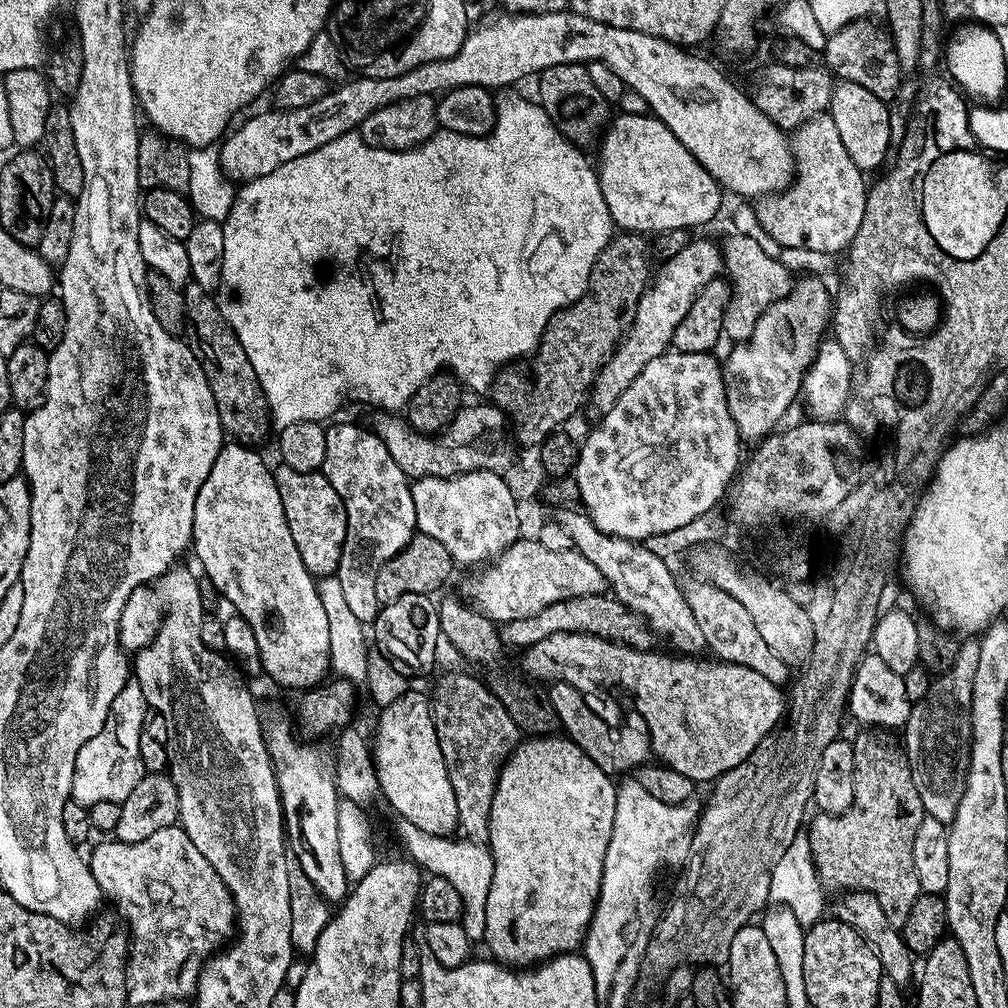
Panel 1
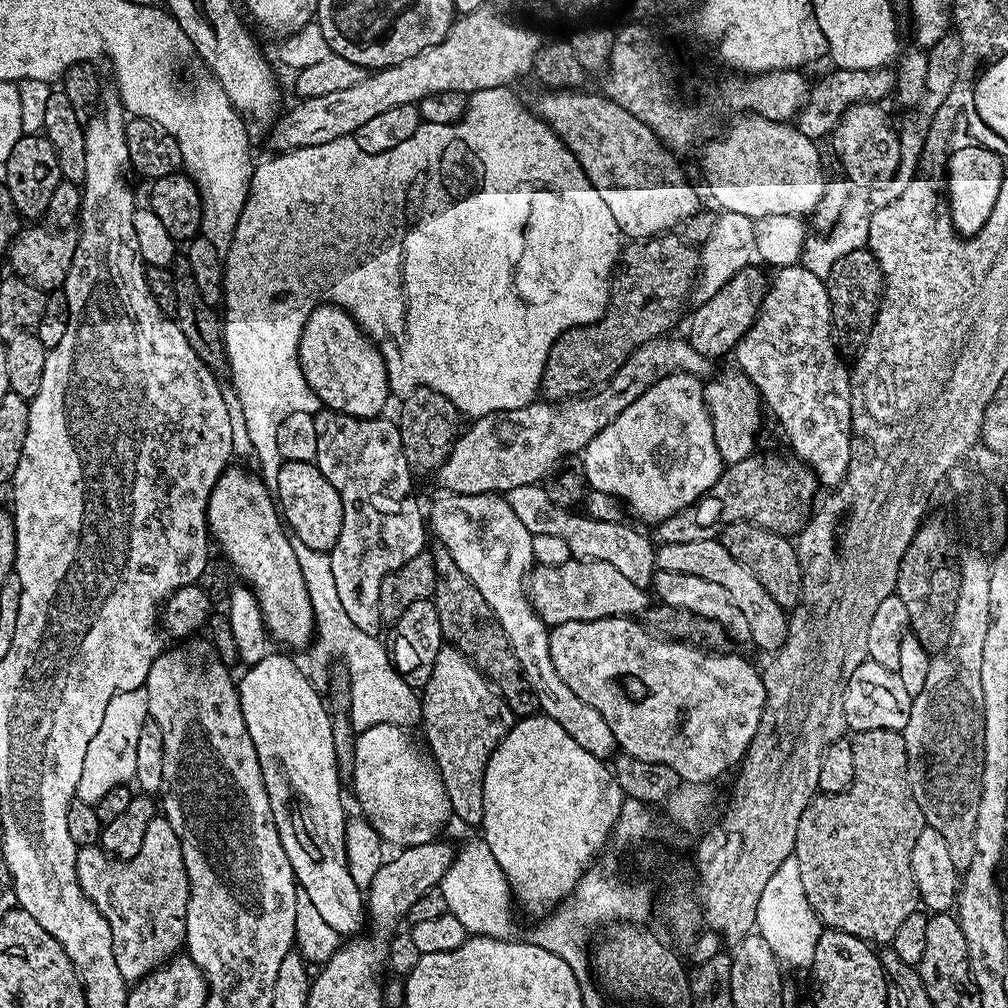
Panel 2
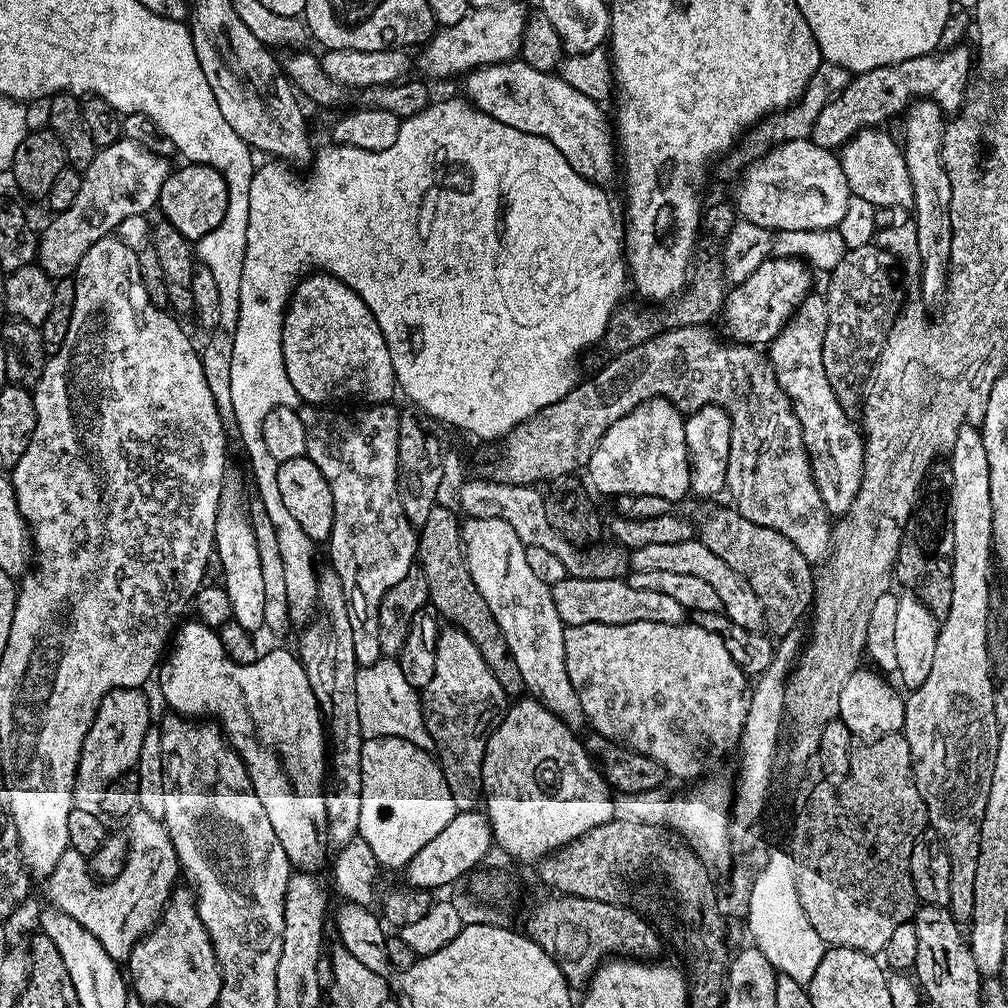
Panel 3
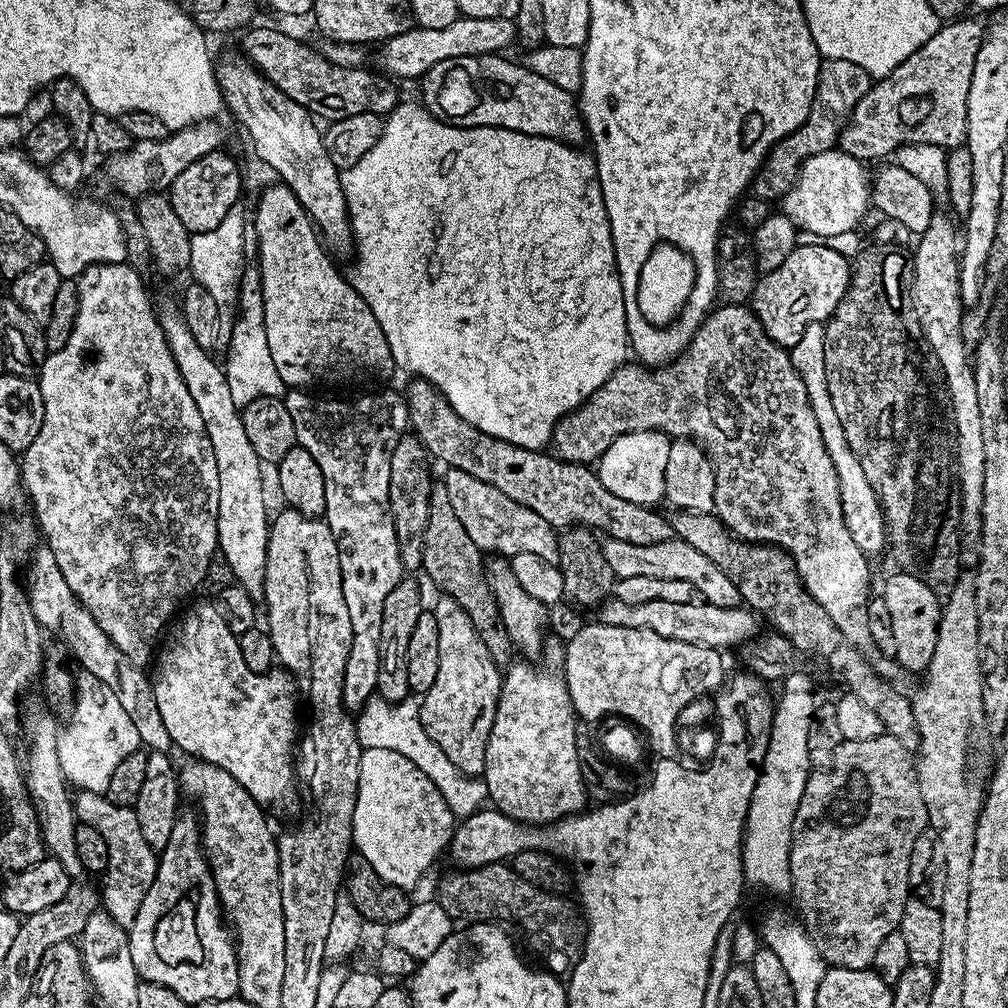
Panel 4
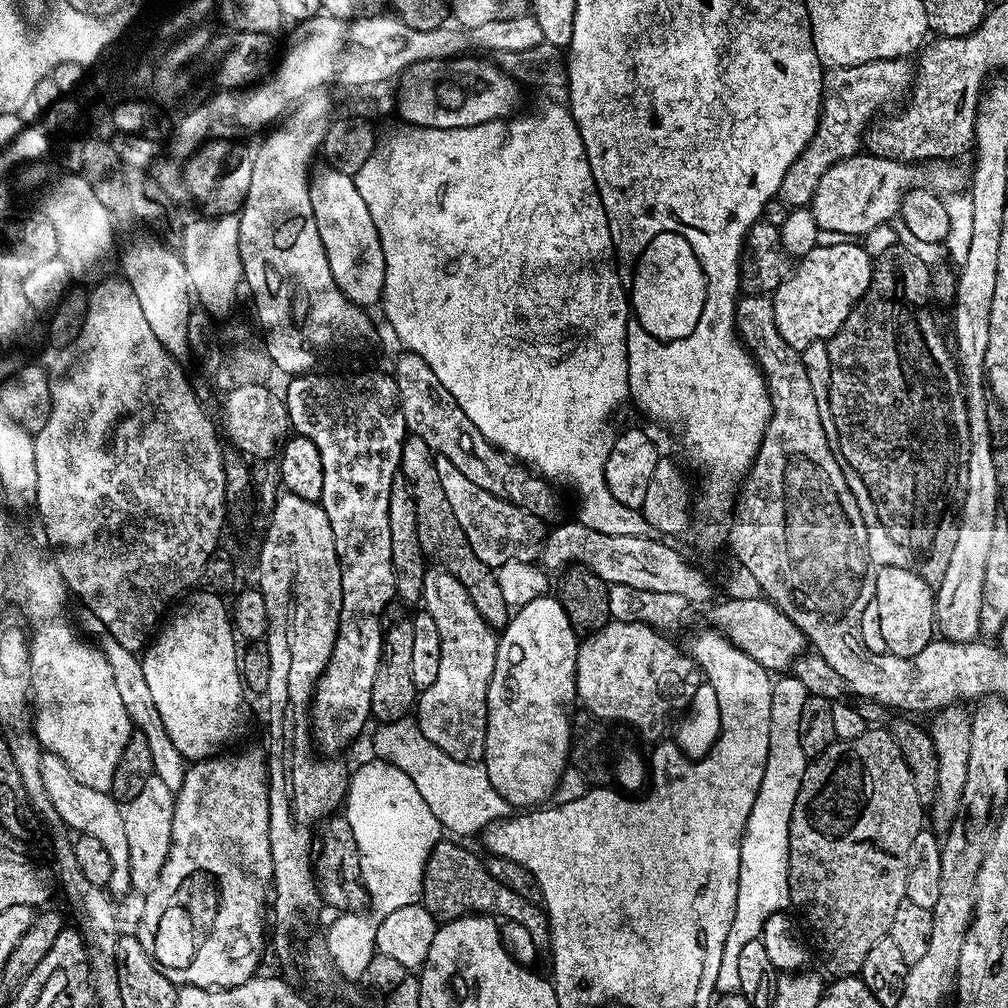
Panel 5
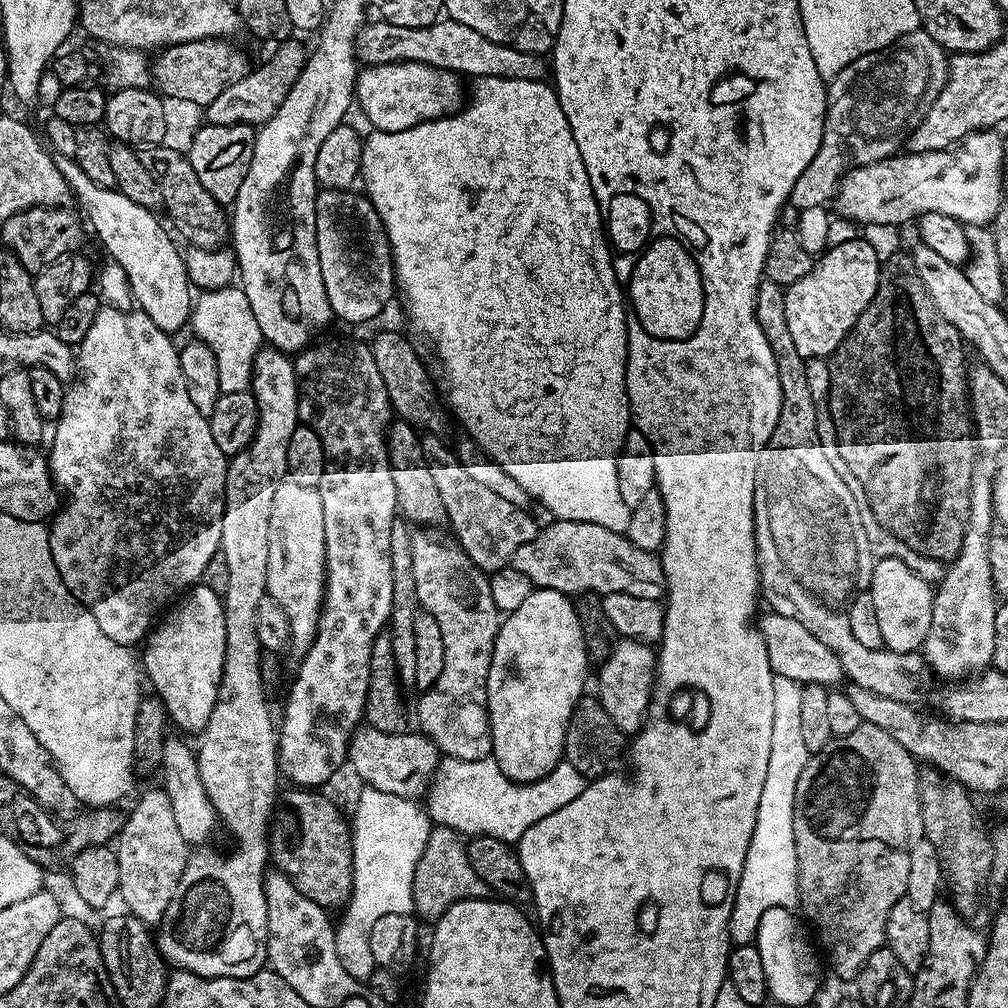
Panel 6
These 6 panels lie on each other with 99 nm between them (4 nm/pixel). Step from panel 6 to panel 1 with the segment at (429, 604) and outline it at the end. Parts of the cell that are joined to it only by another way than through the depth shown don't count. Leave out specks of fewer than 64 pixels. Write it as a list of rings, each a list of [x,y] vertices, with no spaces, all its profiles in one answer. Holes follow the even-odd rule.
[[[472,676],[442,681],[436,693],[431,693],[430,703],[438,746],[442,746],[446,774],[450,774],[450,786],[454,786],[454,798],[458,802],[459,831],[472,842],[484,844],[490,830],[496,783],[504,763],[521,743],[521,730],[514,718],[506,714],[506,706],[502,706],[491,687]]]

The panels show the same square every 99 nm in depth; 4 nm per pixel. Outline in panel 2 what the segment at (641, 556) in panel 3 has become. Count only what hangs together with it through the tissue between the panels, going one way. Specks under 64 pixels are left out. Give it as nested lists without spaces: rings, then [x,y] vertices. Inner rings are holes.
[[[719,539],[659,545],[656,548],[656,566],[661,572],[694,574],[698,578],[706,578],[706,582],[718,582],[718,586],[725,588],[734,606],[738,606],[738,610],[742,610],[742,614],[746,617],[746,626],[750,626],[751,643],[756,643],[762,651],[768,652],[767,654],[775,654],[783,646],[788,636],[785,609],[774,602],[766,587],[758,582],[758,578],[750,569],[730,556]]]

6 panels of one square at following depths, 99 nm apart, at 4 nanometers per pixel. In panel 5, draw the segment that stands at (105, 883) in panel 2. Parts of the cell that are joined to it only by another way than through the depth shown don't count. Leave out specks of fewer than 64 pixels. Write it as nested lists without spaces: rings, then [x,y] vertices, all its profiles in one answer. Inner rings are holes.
[[[44,752],[40,757],[42,766],[42,786],[46,786],[46,794],[56,811],[56,817],[64,822],[68,828],[73,828],[73,833],[81,836],[93,836],[106,846],[112,863],[111,878],[108,883],[109,895],[118,899],[128,892],[133,891],[132,879],[130,878],[130,842],[126,842],[126,822],[121,805],[113,796],[102,790],[94,790],[94,786],[86,786],[78,782],[74,774],[70,774],[70,766],[62,762],[52,752]]]

